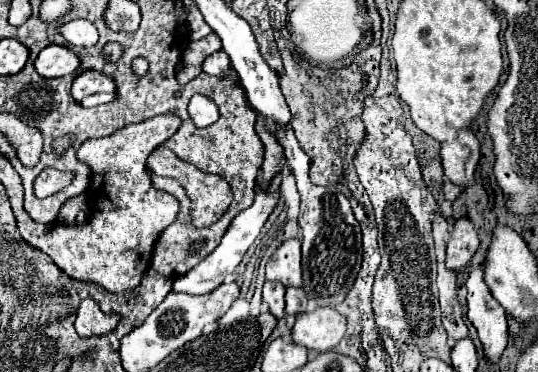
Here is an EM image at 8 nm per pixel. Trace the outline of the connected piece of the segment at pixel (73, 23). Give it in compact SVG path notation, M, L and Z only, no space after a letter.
M70 20L58 26L58 34L62 34L72 46L90 48L98 42L98 30L88 20Z

